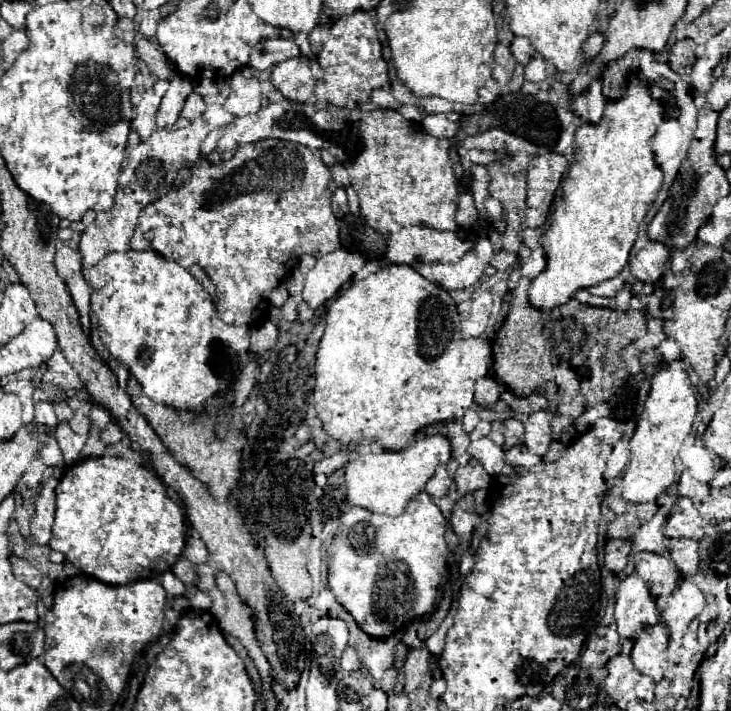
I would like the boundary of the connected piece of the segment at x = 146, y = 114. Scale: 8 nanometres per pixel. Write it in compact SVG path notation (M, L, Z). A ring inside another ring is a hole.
M157 80L149 90L145 90L141 102L135 108L131 126L139 132L141 138L147 138L155 130L155 114L159 110L159 104L161 104L161 98L163 98L167 86L169 86L167 80Z

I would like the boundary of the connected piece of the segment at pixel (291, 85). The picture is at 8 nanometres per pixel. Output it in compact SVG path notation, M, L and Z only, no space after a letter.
M291 58L279 62L269 76L273 88L277 88L291 102L305 102L307 106L315 104L315 78L309 72L309 66L303 58Z

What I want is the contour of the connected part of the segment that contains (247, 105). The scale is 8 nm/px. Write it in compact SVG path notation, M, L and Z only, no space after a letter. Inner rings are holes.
M239 72L231 76L231 94L221 100L221 106L233 116L249 116L261 110L261 90L255 78L243 78Z

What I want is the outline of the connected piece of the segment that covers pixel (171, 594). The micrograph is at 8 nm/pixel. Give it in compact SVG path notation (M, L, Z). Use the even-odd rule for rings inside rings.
M167 570L167 572L159 578L159 582L161 582L161 586L165 588L169 600L175 598L175 596L181 596L181 594L185 592L185 584L183 584L171 570Z

